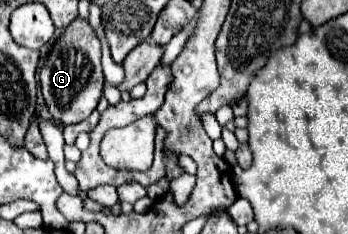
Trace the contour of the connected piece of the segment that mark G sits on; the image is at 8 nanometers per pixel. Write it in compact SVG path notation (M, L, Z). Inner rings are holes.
M73 20L63 36L53 44L41 72L41 92L49 114L55 122L67 126L85 120L103 96L103 72L101 72L101 46L87 20Z

